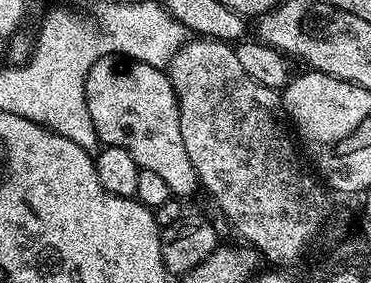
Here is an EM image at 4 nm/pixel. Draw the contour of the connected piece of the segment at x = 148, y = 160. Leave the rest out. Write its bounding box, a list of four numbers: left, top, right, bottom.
[85,55,200,199]

